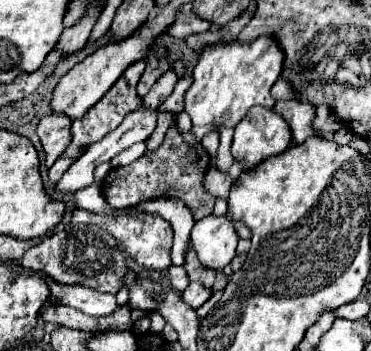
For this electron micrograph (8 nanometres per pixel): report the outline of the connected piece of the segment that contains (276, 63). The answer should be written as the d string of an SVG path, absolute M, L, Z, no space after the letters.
M259 36L253 42L215 42L207 46L193 70L193 86L185 94L185 112L193 120L191 132L201 140L217 126L235 128L237 122L255 104L273 108L275 100L269 90L283 70L283 50L273 36Z

